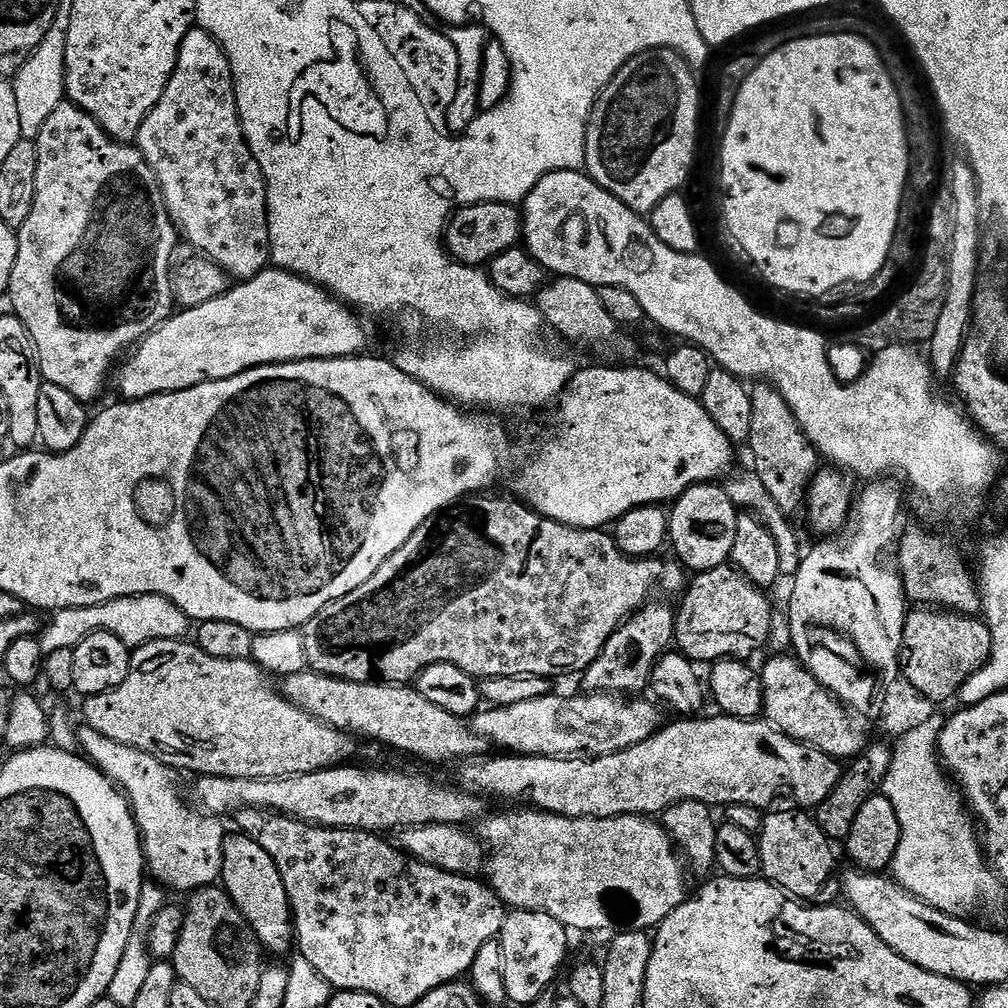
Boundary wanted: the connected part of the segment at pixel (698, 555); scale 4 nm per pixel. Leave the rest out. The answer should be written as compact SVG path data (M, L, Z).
M719 483L695 484L690 490L683 492L671 505L668 518L668 538L670 548L676 551L674 553L675 559L692 574L714 570L718 566L728 564L734 550L734 530L736 529L737 515L736 504L730 502L727 491Z

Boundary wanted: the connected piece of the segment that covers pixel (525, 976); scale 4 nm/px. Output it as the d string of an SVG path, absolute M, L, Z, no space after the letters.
M522 908L505 915L498 939L502 950L502 978L506 982L506 994L513 1005L529 1006L552 988L550 986L568 956L568 936L569 929L558 922L558 918L550 918L550 914L545 912Z

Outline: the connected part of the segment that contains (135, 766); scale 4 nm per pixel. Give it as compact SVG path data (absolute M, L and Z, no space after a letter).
M87 726L81 727L79 733L79 749L83 755L128 797L132 805L151 879L165 889L173 888L183 894L215 885L224 871L225 821L197 810L191 803L188 805L180 797L177 773L158 756L146 754L146 750L134 746L122 746L122 742L114 742L114 738L106 738L106 734L98 734L98 730Z

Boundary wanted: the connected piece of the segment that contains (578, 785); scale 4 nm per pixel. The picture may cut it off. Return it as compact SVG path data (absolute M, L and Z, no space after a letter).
M723 714L715 715L710 717L709 720L700 720L704 718L676 718L673 724L665 723L660 731L654 733L650 738L646 738L646 742L638 742L634 746L630 746L621 752L612 752L609 756L565 758L563 756L522 756L519 754L496 754L500 756L492 756L493 754L488 754L483 758L473 758L463 765L465 780L463 780L463 783L471 791L477 794L483 794L488 798L491 798L491 796L501 796L504 800L525 800L528 803L525 805L542 812L553 812L556 816L592 818L593 820L601 820L602 818L610 818L611 816L647 816L652 818L657 814L662 814L670 806L674 806L678 802L686 802L687 800L702 802L709 806L717 806L716 804L721 804L721 806L749 804L761 810L771 809L775 805L772 804L775 800L789 800L792 803L789 805L795 806L797 809L812 810L815 809L817 804L821 804L829 796L834 790L834 786L838 786L842 775L842 764L841 761L834 759L830 754L813 748L810 744L803 744L801 740L790 738L785 732L778 731L778 729L773 728L771 724L765 722L763 719L739 720L733 716Z

